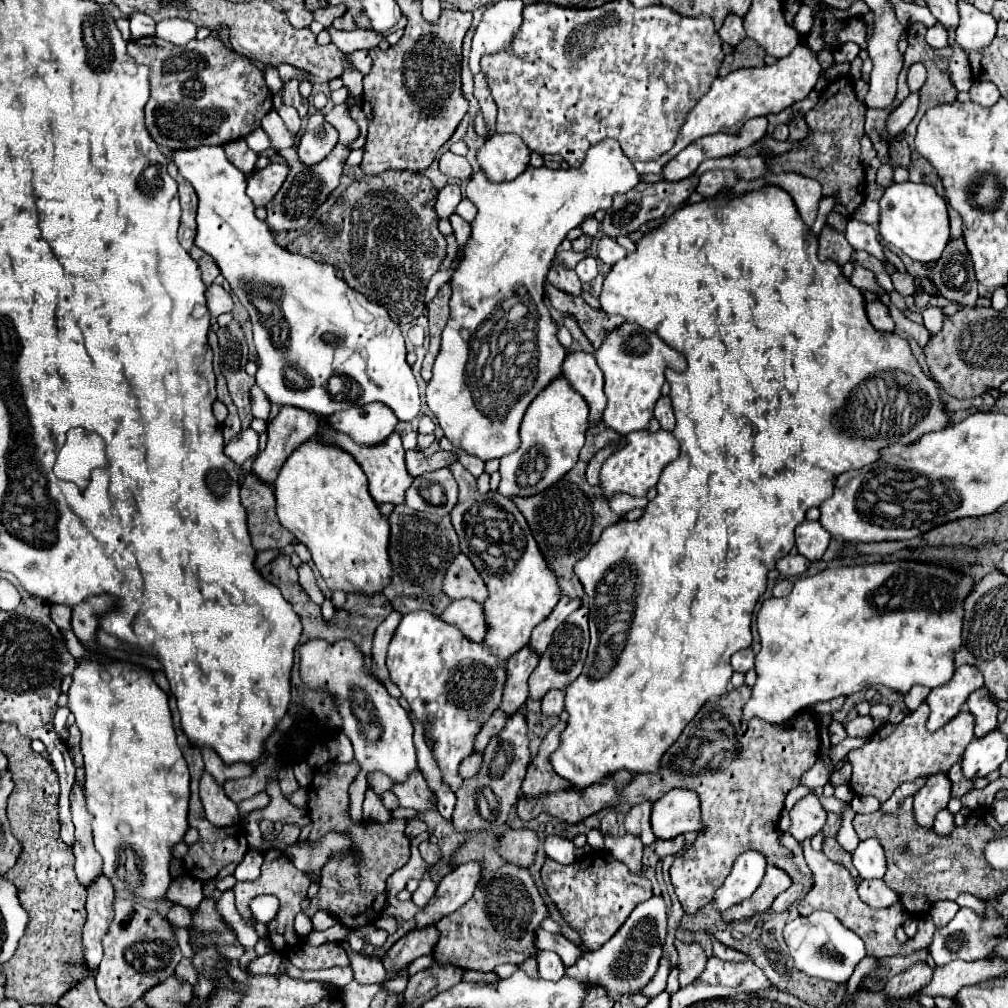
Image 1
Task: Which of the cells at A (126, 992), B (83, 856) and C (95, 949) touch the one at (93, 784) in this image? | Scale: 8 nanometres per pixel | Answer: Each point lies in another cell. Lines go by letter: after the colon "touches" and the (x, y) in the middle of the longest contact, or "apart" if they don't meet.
A: touches (139, 899)
B: touches (92, 830)
C: touches (109, 882)

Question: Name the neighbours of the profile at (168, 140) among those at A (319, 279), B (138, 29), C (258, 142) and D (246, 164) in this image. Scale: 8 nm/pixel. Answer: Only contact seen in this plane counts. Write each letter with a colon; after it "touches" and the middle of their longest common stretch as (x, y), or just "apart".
A: touches (196, 146)
B: touches (142, 37)
C: touches (251, 131)
D: touches (232, 140)

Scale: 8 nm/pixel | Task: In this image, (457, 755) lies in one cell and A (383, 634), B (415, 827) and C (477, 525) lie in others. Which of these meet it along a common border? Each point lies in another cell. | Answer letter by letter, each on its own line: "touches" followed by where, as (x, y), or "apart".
A: touches (387, 648)
B: apart
C: touches (494, 652)

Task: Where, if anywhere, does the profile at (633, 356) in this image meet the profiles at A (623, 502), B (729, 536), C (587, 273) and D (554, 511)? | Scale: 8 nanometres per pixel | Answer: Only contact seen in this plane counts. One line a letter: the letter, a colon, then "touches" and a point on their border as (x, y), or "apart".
A: apart
B: touches (664, 342)
C: apart
D: touches (610, 429)

